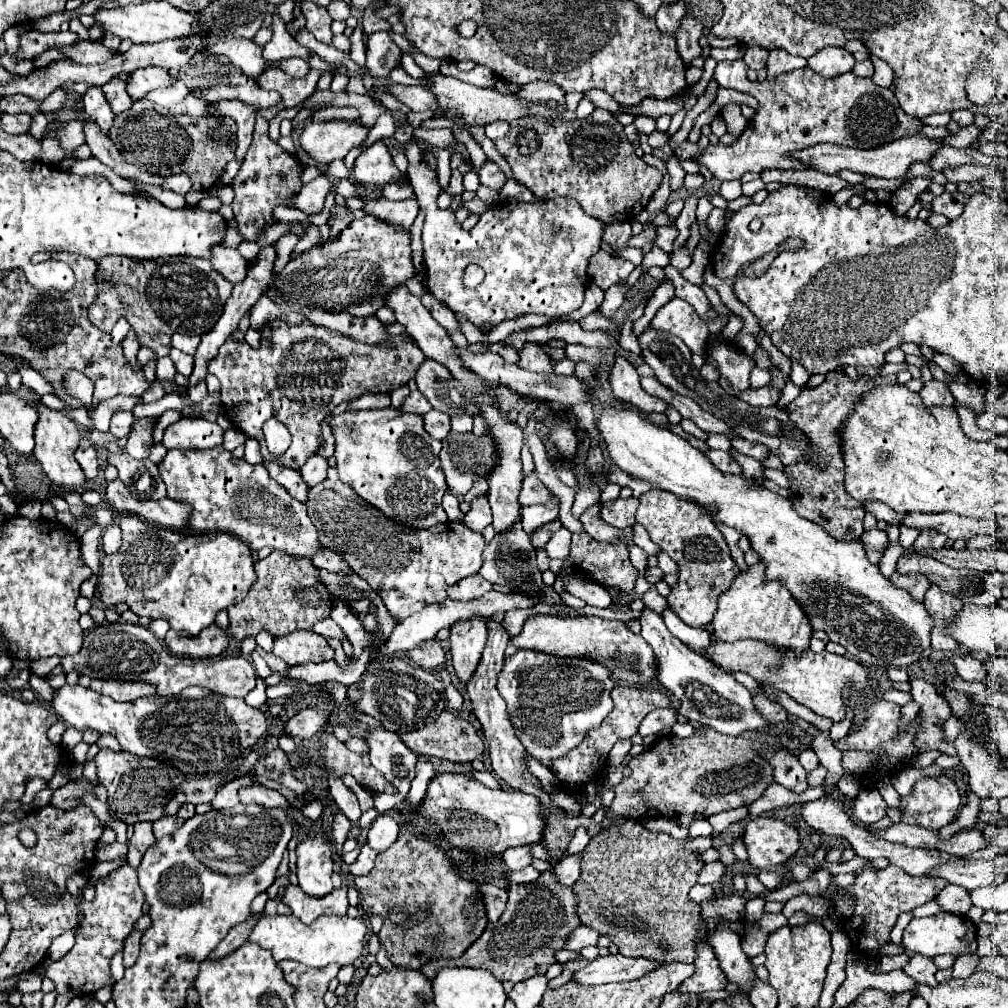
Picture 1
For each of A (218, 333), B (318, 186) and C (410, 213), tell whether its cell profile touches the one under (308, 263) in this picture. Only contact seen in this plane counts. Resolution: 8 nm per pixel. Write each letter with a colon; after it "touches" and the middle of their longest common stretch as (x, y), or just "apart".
A: touches (272, 278)
B: apart
C: touches (387, 222)

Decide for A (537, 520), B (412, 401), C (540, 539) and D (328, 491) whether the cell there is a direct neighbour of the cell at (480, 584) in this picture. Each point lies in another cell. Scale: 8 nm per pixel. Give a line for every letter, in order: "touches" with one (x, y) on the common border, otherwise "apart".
A: apart
B: apart
C: apart
D: touches (457, 582)

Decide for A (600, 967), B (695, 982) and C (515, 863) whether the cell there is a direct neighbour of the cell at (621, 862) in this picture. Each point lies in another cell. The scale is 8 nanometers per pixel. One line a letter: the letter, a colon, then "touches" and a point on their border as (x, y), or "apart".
A: touches (640, 956)
B: touches (696, 951)
C: apart

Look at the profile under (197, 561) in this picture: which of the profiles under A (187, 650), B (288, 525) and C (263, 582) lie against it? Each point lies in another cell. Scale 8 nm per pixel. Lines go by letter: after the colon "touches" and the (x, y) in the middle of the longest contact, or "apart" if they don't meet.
A: touches (189, 633)
B: touches (223, 532)
C: touches (249, 589)

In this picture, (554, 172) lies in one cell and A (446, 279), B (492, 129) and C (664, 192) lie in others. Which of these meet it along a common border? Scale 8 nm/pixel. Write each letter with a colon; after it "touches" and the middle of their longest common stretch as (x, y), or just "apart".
A: touches (579, 206)
B: touches (505, 133)
C: touches (653, 193)

